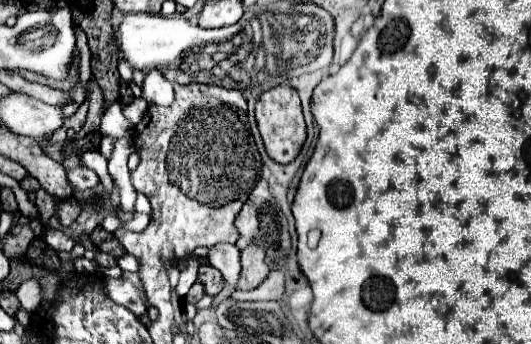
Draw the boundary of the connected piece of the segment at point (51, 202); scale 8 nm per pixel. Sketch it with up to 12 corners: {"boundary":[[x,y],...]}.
{"boundary":[[35,193],[35,205],[39,209],[42,226],[57,209],[57,201],[45,193]]}

